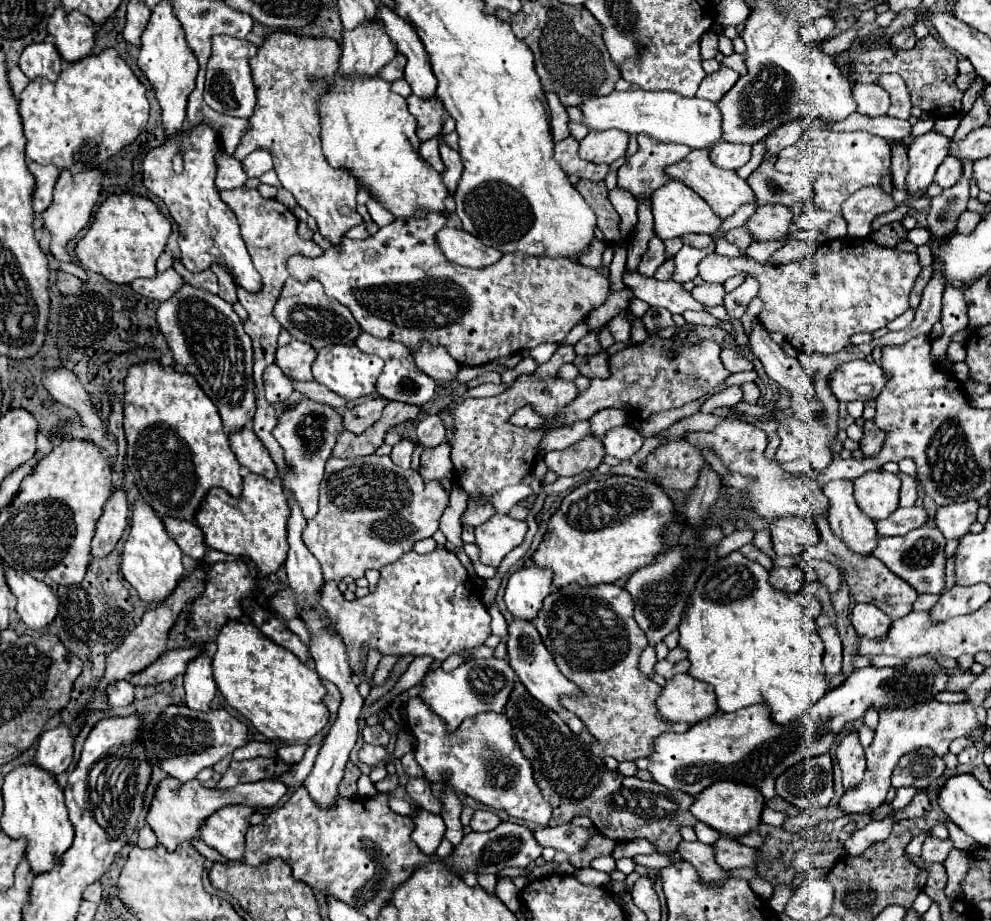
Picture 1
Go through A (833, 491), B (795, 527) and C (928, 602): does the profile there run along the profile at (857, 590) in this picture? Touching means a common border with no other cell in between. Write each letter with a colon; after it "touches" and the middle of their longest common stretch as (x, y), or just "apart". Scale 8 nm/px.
A: touches (842, 539)
B: touches (818, 540)
C: touches (914, 601)

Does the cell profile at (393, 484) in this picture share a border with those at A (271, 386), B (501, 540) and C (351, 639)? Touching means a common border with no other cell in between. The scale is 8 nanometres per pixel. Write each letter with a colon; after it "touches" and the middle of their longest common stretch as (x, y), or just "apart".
A: apart
B: apart
C: touches (397, 559)

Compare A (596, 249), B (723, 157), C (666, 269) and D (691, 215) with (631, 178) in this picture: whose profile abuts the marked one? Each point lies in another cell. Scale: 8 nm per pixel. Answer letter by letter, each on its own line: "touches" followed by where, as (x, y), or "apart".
A: apart
B: apart
C: apart
D: touches (660, 187)

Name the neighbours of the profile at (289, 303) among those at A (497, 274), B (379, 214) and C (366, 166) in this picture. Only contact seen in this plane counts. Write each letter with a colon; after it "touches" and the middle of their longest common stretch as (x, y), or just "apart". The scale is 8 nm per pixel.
A: touches (331, 297)
B: apart
C: apart

